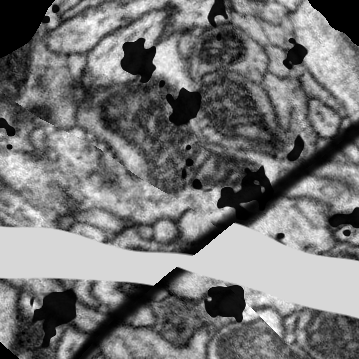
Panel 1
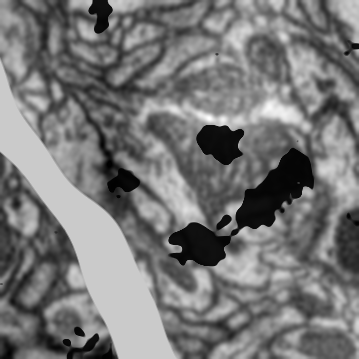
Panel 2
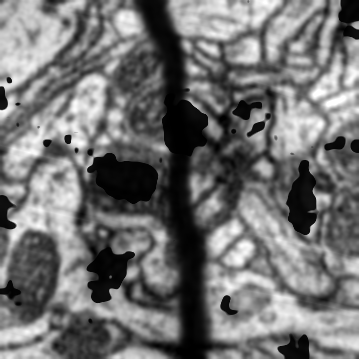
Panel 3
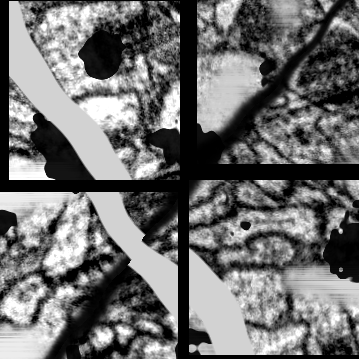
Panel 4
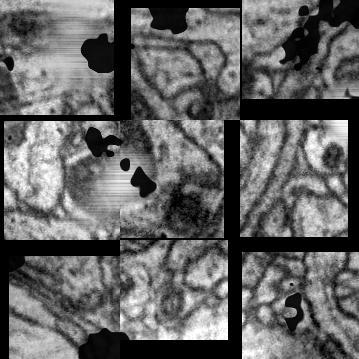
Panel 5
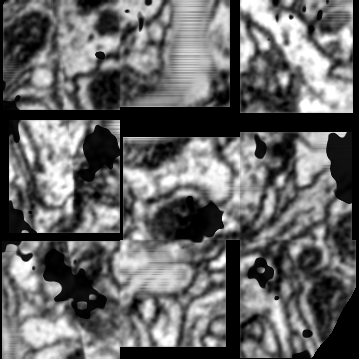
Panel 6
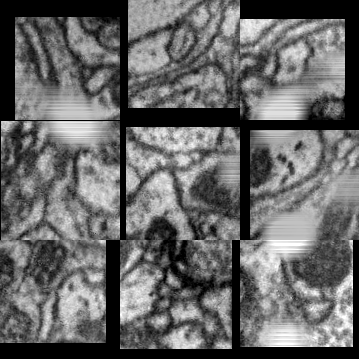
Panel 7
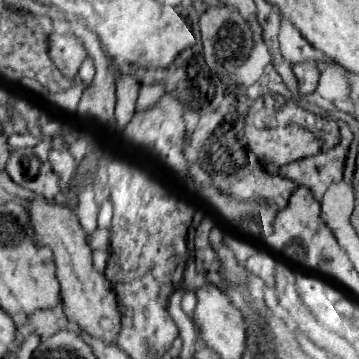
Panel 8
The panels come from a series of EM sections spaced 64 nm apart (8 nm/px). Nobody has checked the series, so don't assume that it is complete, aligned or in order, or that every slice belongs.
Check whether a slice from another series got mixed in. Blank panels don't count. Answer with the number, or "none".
4

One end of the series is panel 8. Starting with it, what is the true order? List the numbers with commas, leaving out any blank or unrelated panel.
8, 7, 6, 5, 3, 2, 1

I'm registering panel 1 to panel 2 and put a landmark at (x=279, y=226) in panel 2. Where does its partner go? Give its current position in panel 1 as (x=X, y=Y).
(x=65, y=139)

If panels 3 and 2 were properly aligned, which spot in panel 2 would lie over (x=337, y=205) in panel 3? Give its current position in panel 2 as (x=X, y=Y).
(x=6, y=223)

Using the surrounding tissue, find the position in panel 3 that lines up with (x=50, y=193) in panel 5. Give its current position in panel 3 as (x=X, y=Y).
(x=68, y=184)

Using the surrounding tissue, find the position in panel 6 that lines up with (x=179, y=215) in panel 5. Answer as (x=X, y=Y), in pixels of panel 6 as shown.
(x=167, y=216)

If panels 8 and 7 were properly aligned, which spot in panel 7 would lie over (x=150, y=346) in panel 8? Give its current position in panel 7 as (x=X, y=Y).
(x=191, y=333)

